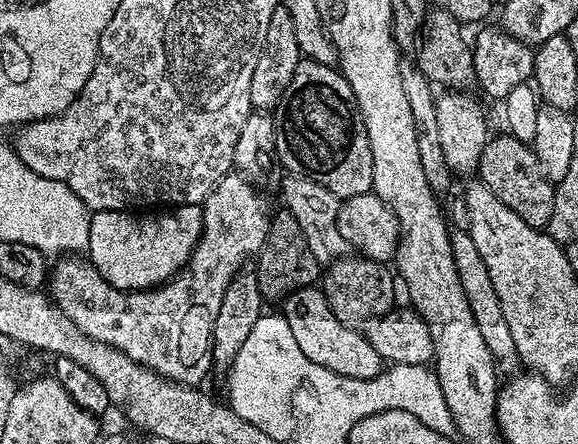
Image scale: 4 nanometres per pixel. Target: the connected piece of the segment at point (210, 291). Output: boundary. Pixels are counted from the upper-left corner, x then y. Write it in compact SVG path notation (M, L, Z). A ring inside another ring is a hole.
M232 171L227 173L222 179L221 183L217 183L217 187L213 187L211 194L204 199L202 203L203 211L203 234L199 236L199 242L195 244L195 250L191 253L191 258L183 264L183 268L170 277L169 280L164 281L161 285L156 285L154 289L137 289L134 291L124 291L121 289L114 289L108 281L100 275L91 264L90 260L84 259L82 256L75 255L72 261L59 261L50 266L49 269L49 296L57 308L68 317L71 322L85 335L89 335L89 339L95 339L97 343L105 343L109 347L113 347L117 351L121 351L139 364L151 369L157 375L163 377L164 381L172 381L175 385L188 385L190 387L199 387L204 383L203 380L207 377L207 372L212 372L213 366L211 364L211 344L213 343L213 323L217 319L217 311L221 311L221 299L225 299L225 287L229 287L231 280L236 277L240 269L244 268L258 254L259 248L265 243L265 235L267 234L267 222L269 220L269 209L259 202L260 190L252 185L242 173Z

